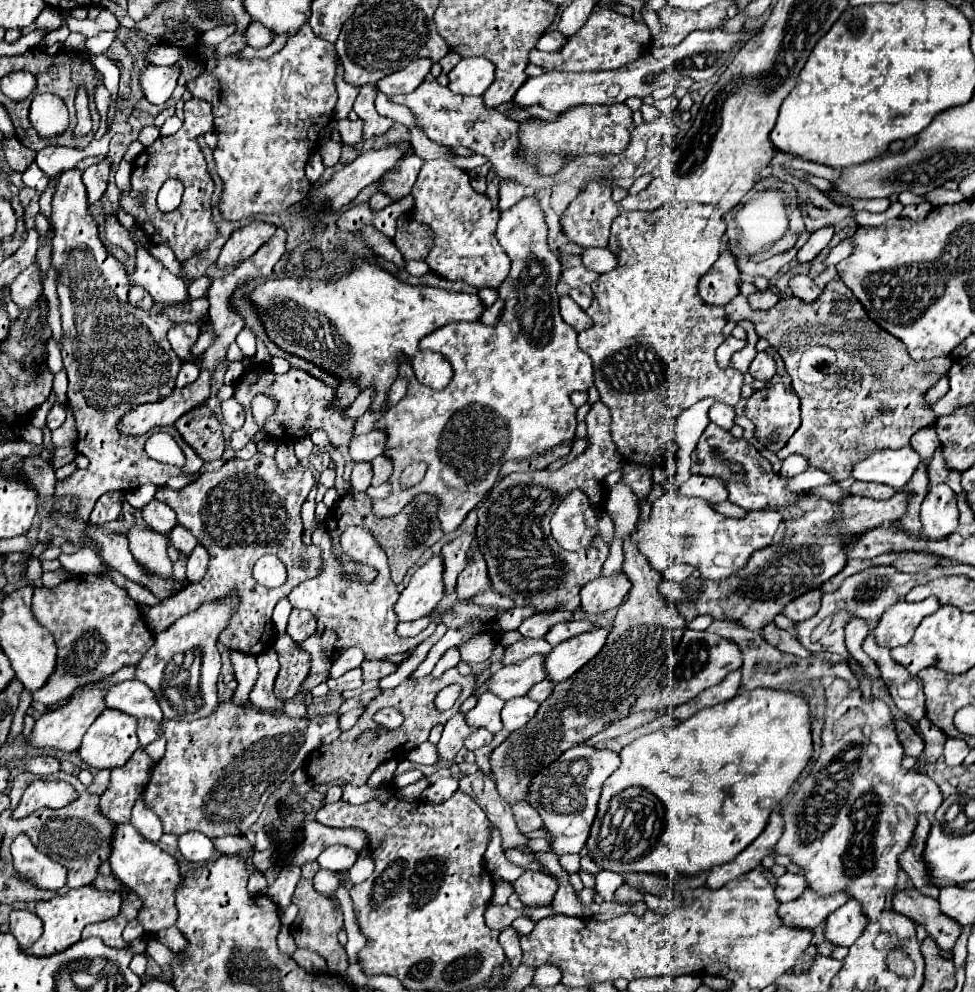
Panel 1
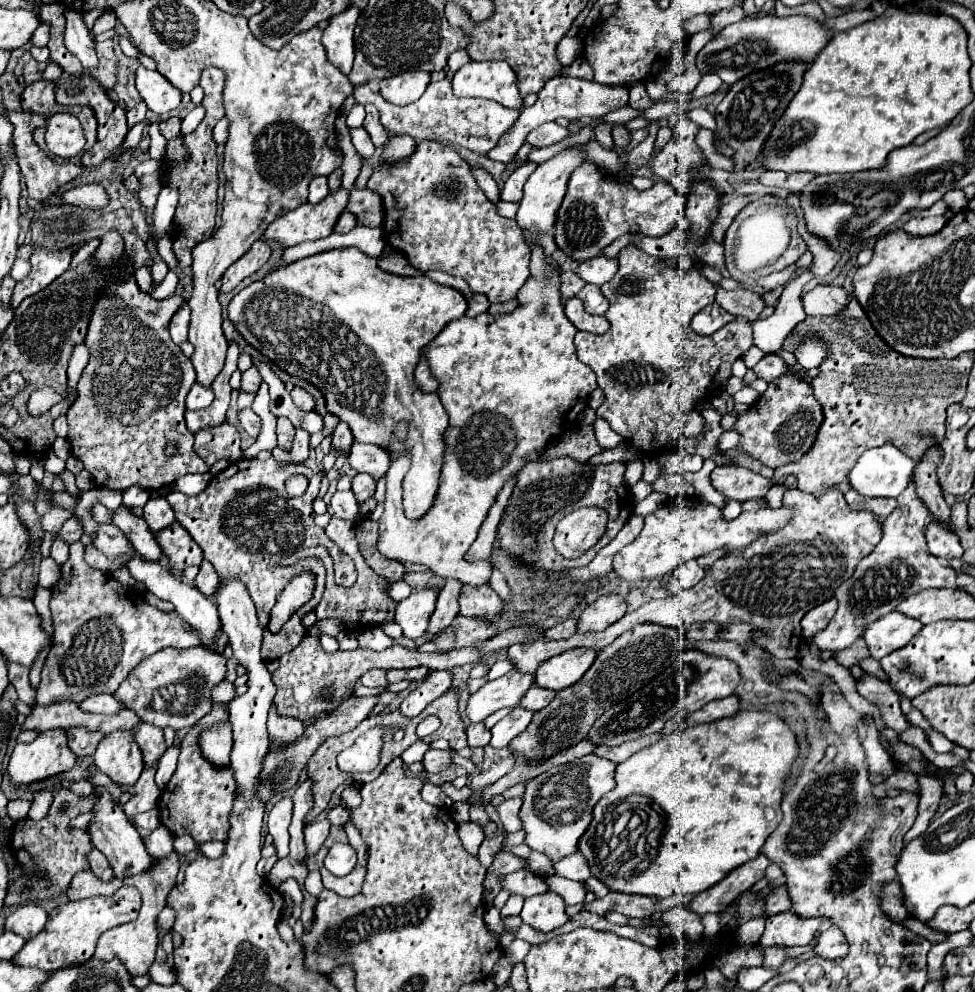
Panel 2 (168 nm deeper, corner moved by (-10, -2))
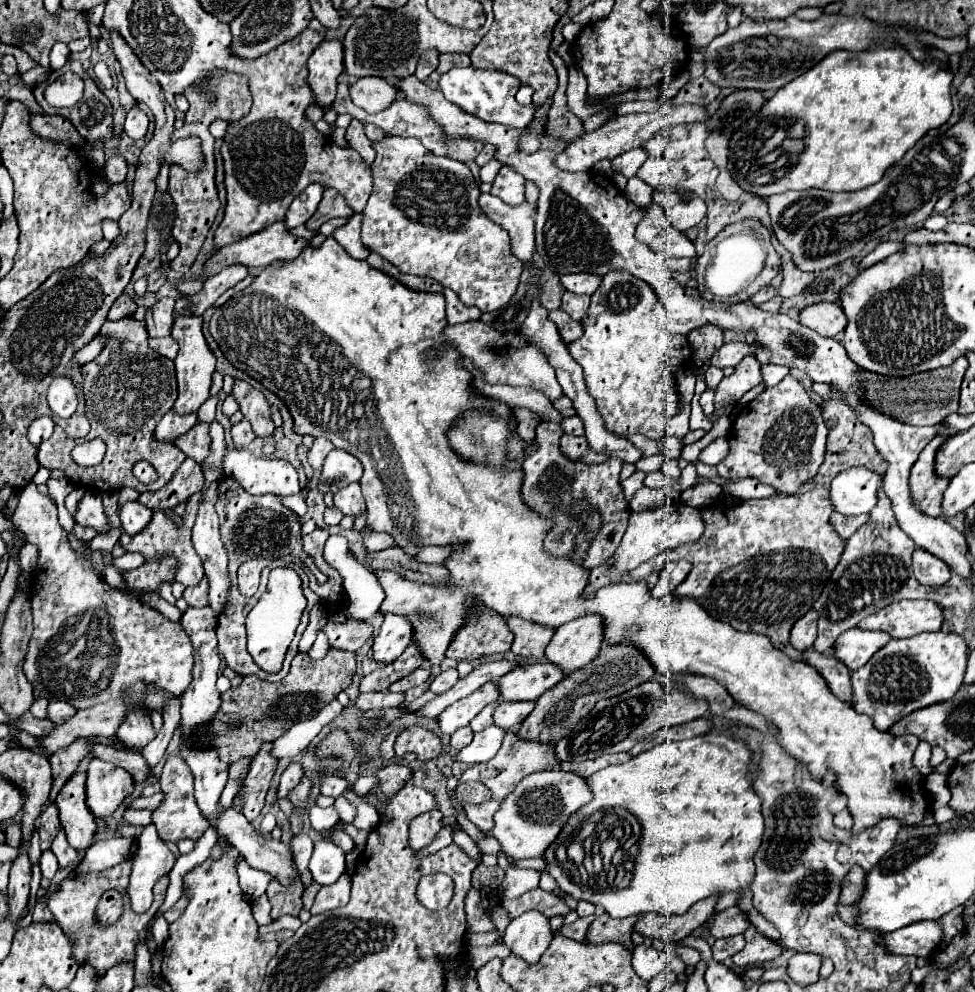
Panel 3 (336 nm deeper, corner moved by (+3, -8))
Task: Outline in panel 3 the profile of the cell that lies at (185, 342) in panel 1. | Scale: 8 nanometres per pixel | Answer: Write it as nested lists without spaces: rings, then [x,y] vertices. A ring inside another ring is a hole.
[[[163,297],[145,313],[145,329],[149,337],[167,337],[173,327],[173,307],[175,299]]]

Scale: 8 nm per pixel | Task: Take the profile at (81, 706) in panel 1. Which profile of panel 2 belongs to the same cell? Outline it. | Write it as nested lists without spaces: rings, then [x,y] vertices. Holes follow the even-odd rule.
[[[48,729],[32,743],[18,743],[8,761],[8,775],[22,787],[32,781],[68,771],[76,765],[76,755],[68,747],[66,729]]]

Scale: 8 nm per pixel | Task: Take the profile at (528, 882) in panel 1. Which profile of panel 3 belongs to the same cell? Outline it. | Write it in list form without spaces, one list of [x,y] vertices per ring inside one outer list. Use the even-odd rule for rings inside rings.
[[[527,911],[507,925],[505,945],[511,949],[511,955],[523,959],[529,965],[535,965],[553,939],[549,921],[539,911]]]

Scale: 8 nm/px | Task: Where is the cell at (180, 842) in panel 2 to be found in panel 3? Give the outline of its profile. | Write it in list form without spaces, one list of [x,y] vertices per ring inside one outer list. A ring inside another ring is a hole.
[[[149,825],[137,839],[137,851],[131,863],[133,867],[127,895],[131,901],[131,909],[135,913],[145,913],[151,907],[153,885],[161,877],[169,875],[169,871],[175,865],[175,855],[167,847],[167,843],[159,839],[155,827]]]

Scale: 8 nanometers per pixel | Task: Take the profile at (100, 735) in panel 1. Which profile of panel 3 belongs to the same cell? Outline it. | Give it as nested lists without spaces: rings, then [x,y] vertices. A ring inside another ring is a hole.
[[[91,759],[87,769],[85,803],[97,819],[105,819],[123,805],[123,801],[133,793],[133,787],[133,777],[125,769],[101,759]]]

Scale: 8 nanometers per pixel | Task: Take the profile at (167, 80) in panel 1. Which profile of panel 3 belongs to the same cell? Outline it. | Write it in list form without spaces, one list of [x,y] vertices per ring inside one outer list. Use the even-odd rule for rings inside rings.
[[[133,107],[133,109],[127,113],[127,119],[125,119],[125,133],[127,133],[133,141],[139,141],[139,139],[145,137],[147,127],[149,127],[147,115],[145,115],[139,107]]]

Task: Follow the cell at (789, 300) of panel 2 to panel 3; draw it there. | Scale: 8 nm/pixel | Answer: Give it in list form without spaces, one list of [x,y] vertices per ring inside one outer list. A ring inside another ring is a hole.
[[[725,343],[711,359],[711,365],[725,369],[725,367],[735,367],[739,363],[739,359],[743,359],[745,355],[755,355],[757,353],[757,343],[755,345],[747,345],[747,343]]]

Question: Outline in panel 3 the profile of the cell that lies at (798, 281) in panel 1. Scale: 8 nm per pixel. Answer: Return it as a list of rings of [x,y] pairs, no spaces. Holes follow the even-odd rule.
[[[817,303],[811,307],[805,307],[801,311],[799,323],[817,331],[823,337],[837,337],[839,333],[845,331],[847,317],[841,309],[841,305],[835,303]]]

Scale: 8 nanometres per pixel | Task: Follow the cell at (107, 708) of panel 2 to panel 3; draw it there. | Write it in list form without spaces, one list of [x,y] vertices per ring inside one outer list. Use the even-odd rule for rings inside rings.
[[[53,701],[47,707],[47,719],[53,723],[65,723],[65,719],[69,719],[73,715],[75,715],[75,707],[69,707],[69,703]]]

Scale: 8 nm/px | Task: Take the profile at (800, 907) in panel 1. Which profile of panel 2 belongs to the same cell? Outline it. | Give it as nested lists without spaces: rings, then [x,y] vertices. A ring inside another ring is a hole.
[[[782,911],[782,913],[776,913],[772,917],[766,919],[766,931],[762,935],[762,945],[806,945],[814,939],[814,935],[820,931],[820,927],[824,923],[830,923],[828,917],[798,917],[798,913],[792,913],[792,911]]]

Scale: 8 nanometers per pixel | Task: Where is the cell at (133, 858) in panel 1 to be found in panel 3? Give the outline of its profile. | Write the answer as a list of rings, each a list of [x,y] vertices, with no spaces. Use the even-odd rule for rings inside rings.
[[[75,773],[55,799],[61,827],[75,849],[87,849],[97,833],[97,821],[89,815],[89,807],[85,807],[85,779],[85,773]]]

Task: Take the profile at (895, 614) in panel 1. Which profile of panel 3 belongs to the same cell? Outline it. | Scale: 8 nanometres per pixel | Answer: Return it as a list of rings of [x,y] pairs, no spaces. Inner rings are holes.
[[[849,629],[841,633],[835,641],[835,657],[845,663],[849,671],[855,671],[863,667],[871,655],[883,647],[889,641],[889,635],[883,631],[861,631],[861,629]]]

